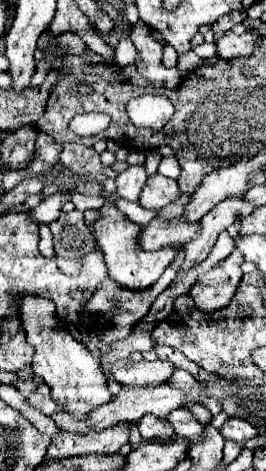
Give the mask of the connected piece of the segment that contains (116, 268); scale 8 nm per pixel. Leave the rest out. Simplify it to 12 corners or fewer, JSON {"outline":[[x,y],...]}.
{"outline":[[113,201],[93,223],[109,277],[147,289],[175,257],[175,247],[145,251],[141,225]]}

